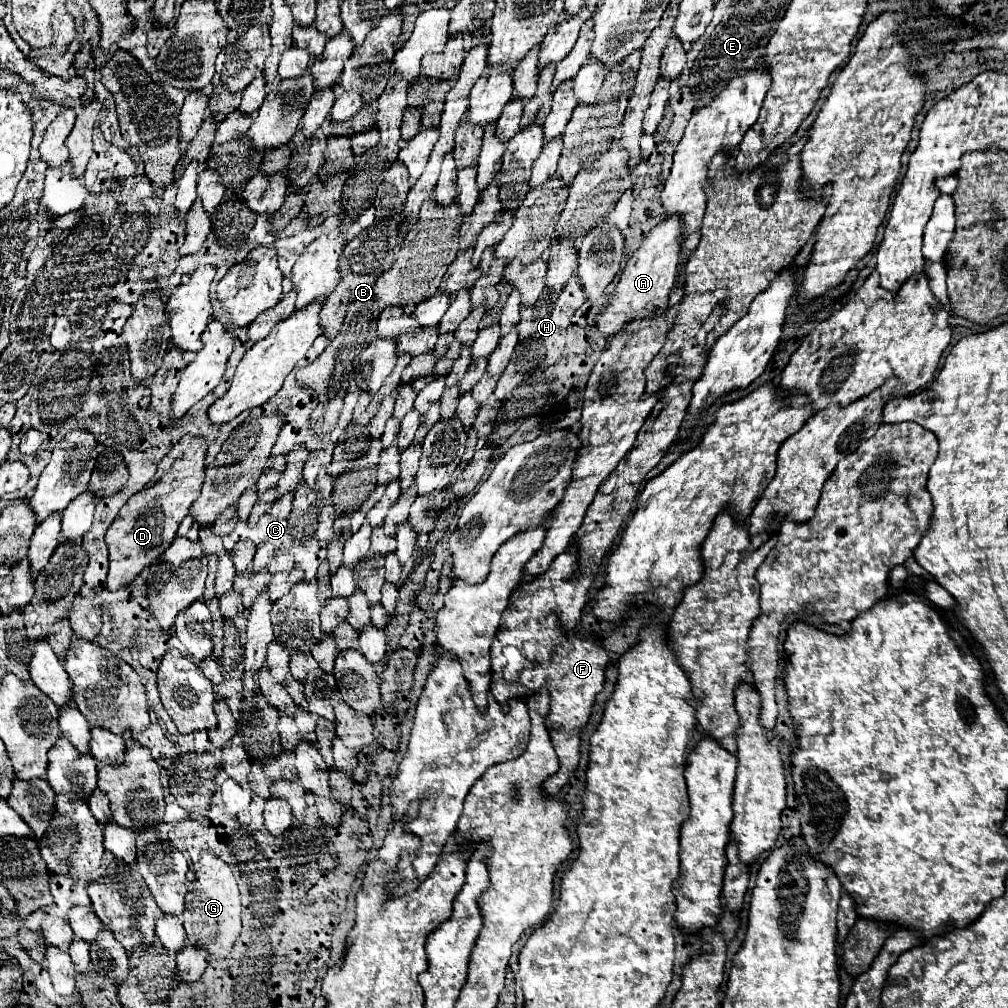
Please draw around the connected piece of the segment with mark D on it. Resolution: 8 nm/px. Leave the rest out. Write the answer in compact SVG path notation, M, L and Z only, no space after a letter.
M185 435L175 443L171 451L195 451L193 465L191 465L191 459L187 459L187 455L183 453L183 457L171 465L171 471L167 471L159 481L151 483L143 491L135 493L119 509L115 521L105 533L105 543L109 547L109 573L107 573L109 591L119 591L121 587L131 585L135 577L171 545L177 533L177 527L181 525L191 503L199 495L199 489L205 477L207 441L203 437Z

